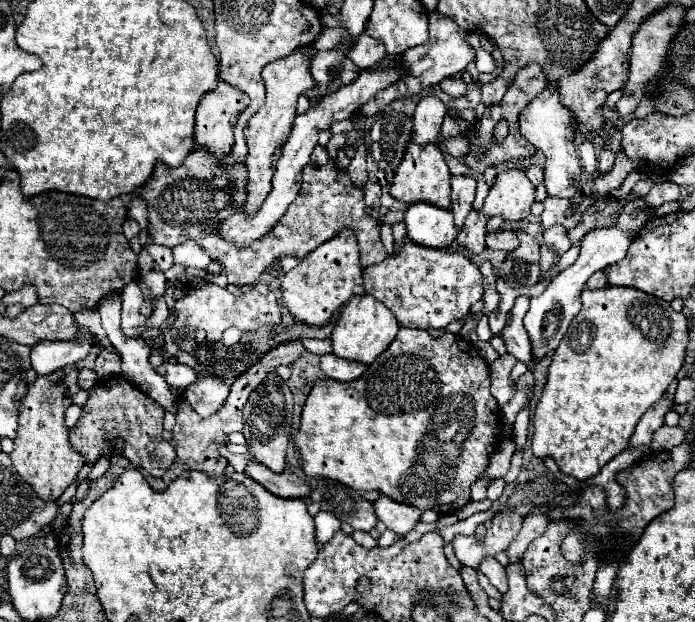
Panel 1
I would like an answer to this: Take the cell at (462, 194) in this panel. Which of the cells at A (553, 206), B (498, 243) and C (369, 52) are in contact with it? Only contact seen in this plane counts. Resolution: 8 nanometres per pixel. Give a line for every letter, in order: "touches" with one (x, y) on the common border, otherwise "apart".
A: apart
B: apart
C: apart

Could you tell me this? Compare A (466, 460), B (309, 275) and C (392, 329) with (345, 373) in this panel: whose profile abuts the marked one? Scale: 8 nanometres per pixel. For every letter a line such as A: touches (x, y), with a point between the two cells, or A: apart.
A: touches (348, 381)
B: apart
C: touches (349, 359)

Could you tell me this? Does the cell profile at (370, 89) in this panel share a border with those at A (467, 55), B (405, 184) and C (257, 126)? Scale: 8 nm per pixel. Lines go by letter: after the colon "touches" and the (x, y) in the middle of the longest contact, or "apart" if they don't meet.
A: touches (387, 86)
B: apart
C: touches (273, 173)

